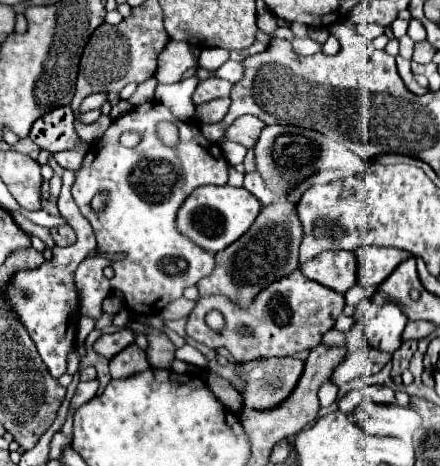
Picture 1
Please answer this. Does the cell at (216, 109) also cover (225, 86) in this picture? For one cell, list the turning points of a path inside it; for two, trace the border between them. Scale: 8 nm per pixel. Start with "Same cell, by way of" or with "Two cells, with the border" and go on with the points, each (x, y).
Two cells, with the border (195, 106), (202, 105), (202, 103), (207, 103), (212, 99), (229, 98)

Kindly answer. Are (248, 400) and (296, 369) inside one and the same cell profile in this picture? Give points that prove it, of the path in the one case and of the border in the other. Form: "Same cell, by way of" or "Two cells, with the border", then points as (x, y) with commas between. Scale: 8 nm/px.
Same cell, by way of (269, 378)

